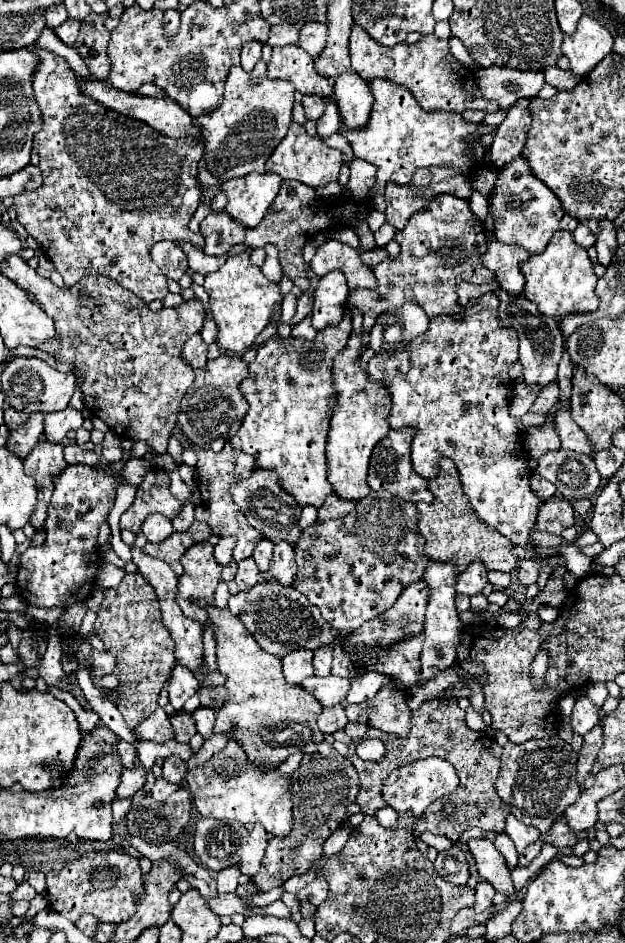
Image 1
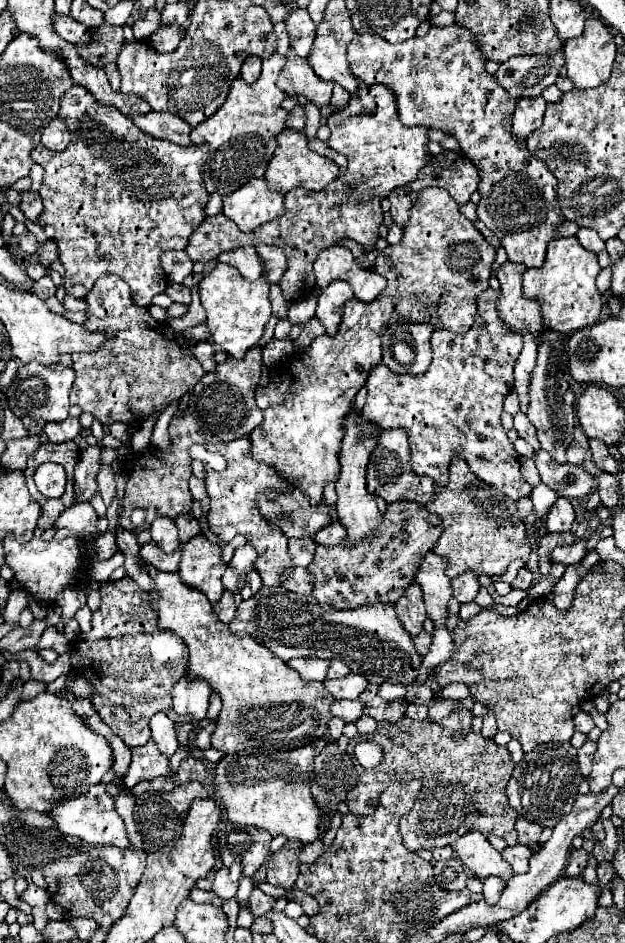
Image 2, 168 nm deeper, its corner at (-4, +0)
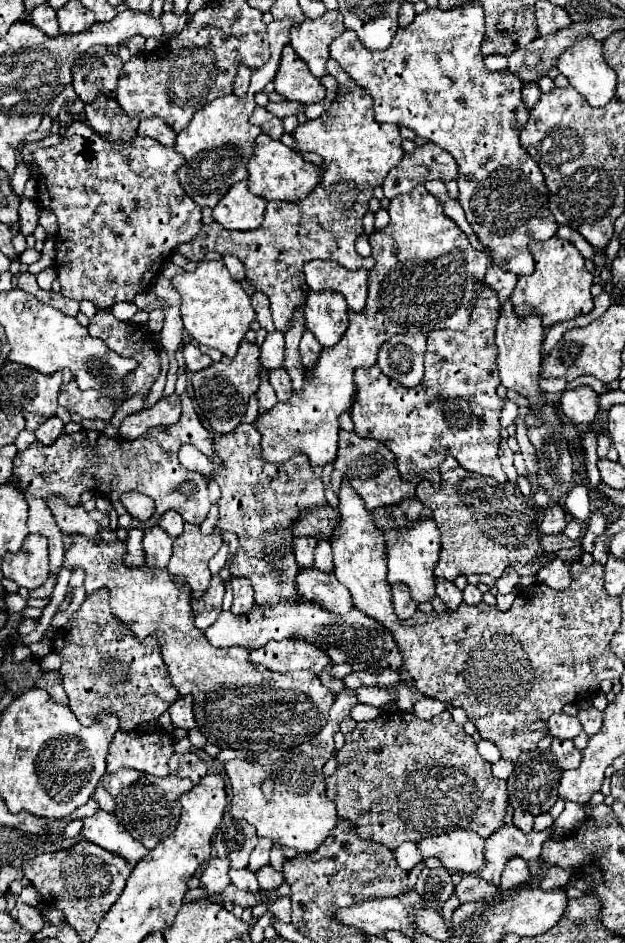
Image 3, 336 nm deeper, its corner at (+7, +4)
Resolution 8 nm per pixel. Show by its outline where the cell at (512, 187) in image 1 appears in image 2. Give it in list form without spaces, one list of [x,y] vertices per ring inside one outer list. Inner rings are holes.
[[[431,25],[429,33],[419,39],[413,37],[405,43],[391,45],[379,35],[355,35],[355,39],[347,47],[347,59],[351,65],[353,75],[363,83],[383,83],[393,89],[397,95],[397,107],[399,117],[405,125],[423,125],[431,129],[445,129],[449,131],[459,143],[463,153],[477,165],[481,181],[479,181],[479,193],[481,201],[477,205],[479,221],[483,221],[495,237],[505,247],[507,255],[515,263],[523,263],[525,267],[541,267],[547,251],[547,243],[557,237],[571,237],[579,231],[579,227],[571,221],[567,221],[561,215],[561,209],[557,209],[557,179],[551,171],[547,171],[547,165],[535,159],[525,141],[515,141],[509,131],[501,127],[501,121],[509,115],[513,115],[517,99],[509,97],[503,87],[497,83],[493,75],[485,71],[485,55],[477,49],[477,43],[469,31],[463,27],[451,25],[451,27],[435,27]]]

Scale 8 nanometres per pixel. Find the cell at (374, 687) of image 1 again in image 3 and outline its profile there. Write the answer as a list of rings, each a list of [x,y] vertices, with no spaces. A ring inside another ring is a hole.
[[[418,519],[412,527],[406,527],[404,531],[384,531],[386,535],[386,549],[388,549],[388,575],[386,581],[390,585],[404,583],[410,587],[410,595],[416,603],[430,601],[436,593],[436,577],[434,567],[438,563],[440,553],[440,531],[434,523],[434,519]]]

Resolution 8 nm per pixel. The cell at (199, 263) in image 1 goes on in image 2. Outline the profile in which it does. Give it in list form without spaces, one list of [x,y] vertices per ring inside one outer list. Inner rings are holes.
[[[239,247],[235,251],[227,251],[225,255],[217,257],[217,261],[237,267],[247,281],[255,281],[261,275],[261,269],[263,269],[259,255],[253,247]]]

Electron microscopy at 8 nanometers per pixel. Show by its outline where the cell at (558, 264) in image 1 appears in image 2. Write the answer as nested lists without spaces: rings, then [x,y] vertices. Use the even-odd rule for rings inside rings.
[[[559,237],[549,241],[547,257],[541,267],[531,267],[523,273],[523,295],[537,299],[541,305],[541,313],[549,327],[559,333],[573,333],[581,327],[597,323],[603,299],[595,285],[601,267],[597,263],[597,255],[593,251],[585,251],[577,237]]]

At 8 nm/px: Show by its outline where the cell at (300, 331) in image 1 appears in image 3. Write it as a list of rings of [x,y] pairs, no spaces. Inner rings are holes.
[[[304,331],[302,341],[300,341],[300,355],[302,355],[304,367],[312,369],[314,363],[318,361],[320,353],[322,353],[322,345],[316,341],[316,337],[310,331]]]

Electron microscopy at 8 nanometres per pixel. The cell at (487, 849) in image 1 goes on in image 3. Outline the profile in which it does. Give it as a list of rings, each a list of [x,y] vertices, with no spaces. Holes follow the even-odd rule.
[[[468,829],[426,837],[416,845],[422,859],[436,857],[456,873],[476,875],[484,867],[484,839]]]

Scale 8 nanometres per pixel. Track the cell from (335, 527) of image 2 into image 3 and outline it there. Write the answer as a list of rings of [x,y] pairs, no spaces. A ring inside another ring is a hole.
[[[318,541],[318,547],[316,547],[316,565],[314,567],[318,571],[324,571],[324,573],[332,573],[334,571],[332,549],[330,549],[328,541]]]

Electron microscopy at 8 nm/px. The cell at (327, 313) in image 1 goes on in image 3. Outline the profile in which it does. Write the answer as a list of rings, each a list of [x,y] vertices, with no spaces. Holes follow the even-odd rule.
[[[326,291],[326,293],[310,293],[306,299],[306,329],[314,333],[322,347],[332,347],[344,335],[348,327],[348,307],[342,295]]]

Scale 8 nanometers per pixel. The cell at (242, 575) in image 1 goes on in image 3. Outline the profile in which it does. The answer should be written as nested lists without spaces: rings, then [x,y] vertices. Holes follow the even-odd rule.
[[[232,579],[232,591],[234,591],[234,603],[230,611],[234,615],[244,615],[254,607],[254,591],[246,579]]]

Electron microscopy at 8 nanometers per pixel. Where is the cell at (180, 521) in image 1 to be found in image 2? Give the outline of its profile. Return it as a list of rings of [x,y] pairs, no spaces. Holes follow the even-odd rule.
[[[187,513],[187,515],[179,515],[175,519],[177,527],[179,527],[179,539],[181,543],[187,543],[193,535],[197,535],[201,529],[199,529],[199,521],[193,517],[193,513]]]

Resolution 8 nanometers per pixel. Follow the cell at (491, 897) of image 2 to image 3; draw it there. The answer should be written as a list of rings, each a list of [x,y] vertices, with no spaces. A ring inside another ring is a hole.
[[[502,825],[494,835],[486,839],[486,867],[478,873],[484,881],[492,885],[500,885],[500,875],[508,863],[510,857],[522,857],[526,863],[540,857],[542,843],[552,837],[554,825],[550,829],[544,829],[540,833],[522,833],[518,827]]]

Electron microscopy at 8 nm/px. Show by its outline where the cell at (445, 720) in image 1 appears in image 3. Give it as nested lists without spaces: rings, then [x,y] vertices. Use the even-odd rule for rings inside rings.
[[[384,711],[378,719],[374,721],[368,721],[368,723],[358,723],[356,729],[352,733],[346,735],[346,743],[344,747],[338,751],[338,767],[334,771],[334,775],[330,775],[326,779],[326,793],[328,797],[336,803],[338,807],[338,817],[342,821],[348,821],[354,825],[356,833],[360,839],[366,839],[366,841],[372,841],[374,843],[382,843],[386,845],[388,849],[396,849],[400,843],[404,841],[418,841],[420,837],[426,837],[426,835],[438,835],[438,833],[450,833],[454,829],[470,829],[470,831],[476,831],[480,837],[490,837],[502,823],[504,823],[504,815],[506,815],[506,805],[508,805],[508,793],[506,793],[506,781],[502,779],[496,779],[492,775],[492,765],[480,757],[478,749],[476,749],[476,743],[470,735],[464,733],[462,725],[456,725],[452,721],[452,715],[448,711],[442,711],[440,715],[432,717],[432,719],[420,719],[416,717],[414,713],[404,713],[404,711]]]

